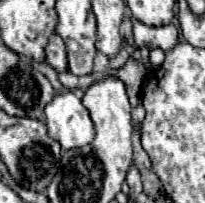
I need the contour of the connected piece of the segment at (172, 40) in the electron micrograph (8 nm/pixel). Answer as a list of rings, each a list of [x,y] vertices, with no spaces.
[[[134,21],[134,43],[136,43],[136,47],[148,47],[148,49],[160,47],[162,51],[170,51],[178,43],[178,29],[174,25],[148,27],[148,25],[142,25],[140,21]]]

